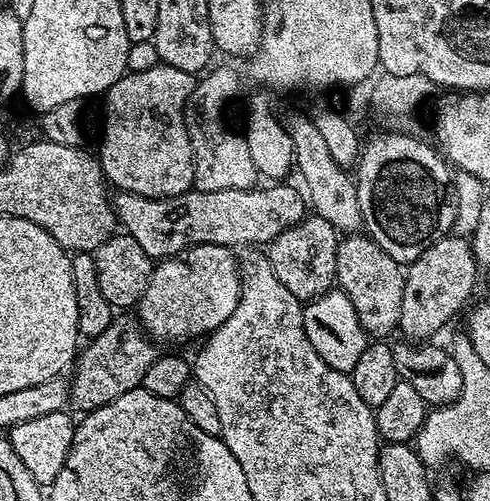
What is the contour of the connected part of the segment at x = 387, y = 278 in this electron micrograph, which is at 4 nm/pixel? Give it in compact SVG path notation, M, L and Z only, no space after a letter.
M348 234L340 240L336 255L336 284L354 302L358 322L372 338L388 338L397 331L402 314L405 269L382 250L368 234Z

